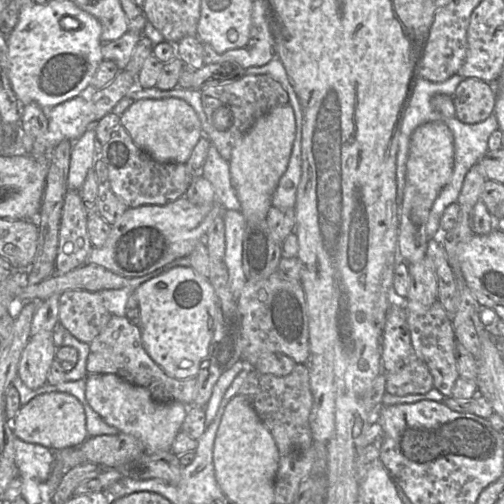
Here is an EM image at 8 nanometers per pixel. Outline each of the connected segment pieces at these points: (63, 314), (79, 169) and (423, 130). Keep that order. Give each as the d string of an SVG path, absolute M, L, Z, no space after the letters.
M66 291L59 296L59 327L80 342L90 344L112 316L97 292Z
M88 129L84 135L73 142L67 177L68 190L81 188L98 157L98 148L99 142L93 129Z
M443 121L418 126L410 136L405 188L399 206L398 253L407 262L425 258L429 237L426 225L433 202L448 183L454 164L453 135Z

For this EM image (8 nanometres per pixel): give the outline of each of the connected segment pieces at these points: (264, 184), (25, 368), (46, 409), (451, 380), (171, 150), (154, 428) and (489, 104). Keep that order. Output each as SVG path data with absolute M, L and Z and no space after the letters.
M283 105L260 117L233 148L228 161L231 182L246 222L266 220L268 211L273 206L273 193L287 169L295 139L294 110L290 105Z
M53 331L32 337L22 352L17 375L27 388L35 390L46 384L56 350Z
M51 393L32 399L20 407L11 422L11 429L21 441L60 450L83 443L89 438L83 405L71 395Z
M406 298L404 308L406 309L414 356L427 364L433 377L434 388L445 397L452 396L452 389L459 378L459 373L457 370L456 338L449 315L438 301L431 306L424 306Z
M177 98L141 99L134 101L120 116L120 126L131 136L134 143L159 163L185 164L204 136L200 120L194 109Z
M88 375L85 379L85 397L89 406L108 425L117 428L120 433L133 435L140 439L145 445L145 453L147 454L171 452L171 446L176 435L181 431L189 408L188 405L178 402L159 403L152 398L147 389L132 385L116 375Z
M466 78L459 83L452 98L455 118L465 124L476 124L493 115L497 95L494 84Z

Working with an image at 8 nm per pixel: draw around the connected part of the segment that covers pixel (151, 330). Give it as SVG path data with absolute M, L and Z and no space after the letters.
M176 267L137 287L132 297L138 301L141 339L150 358L169 377L177 380L195 377L198 374L201 361L208 354L220 316L214 289L208 279L201 277L190 267Z

